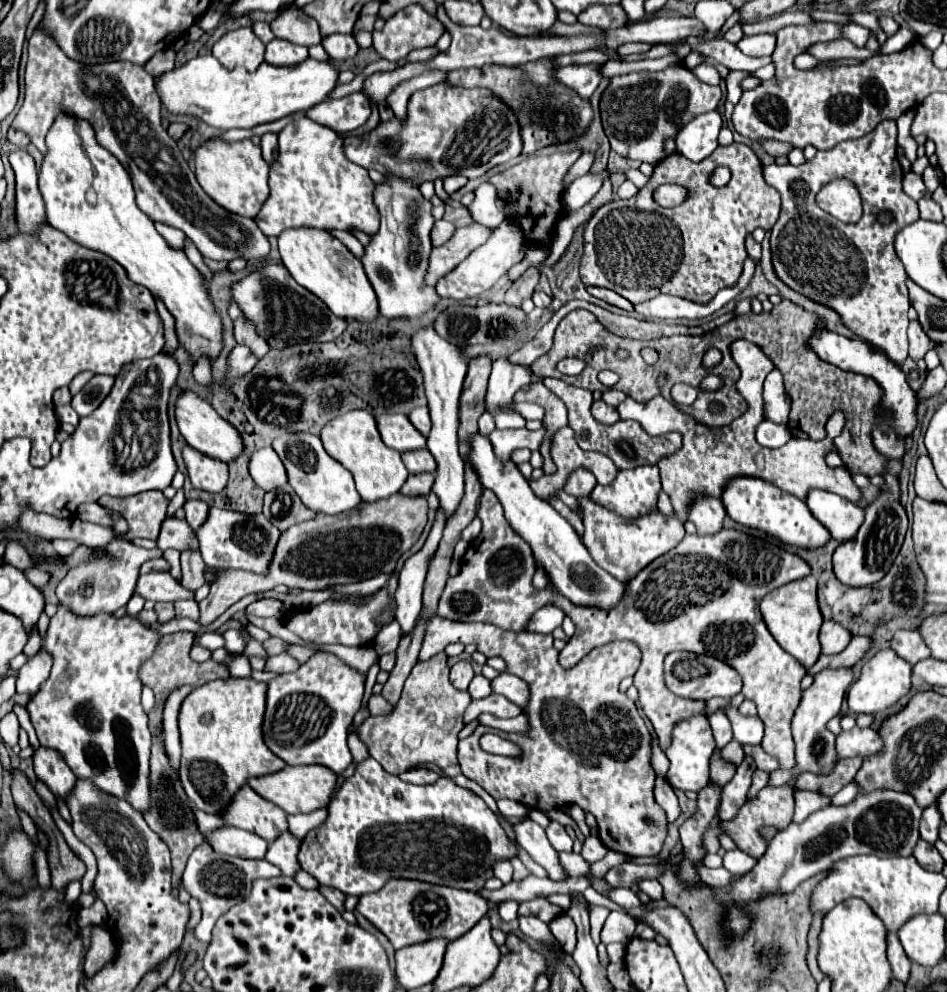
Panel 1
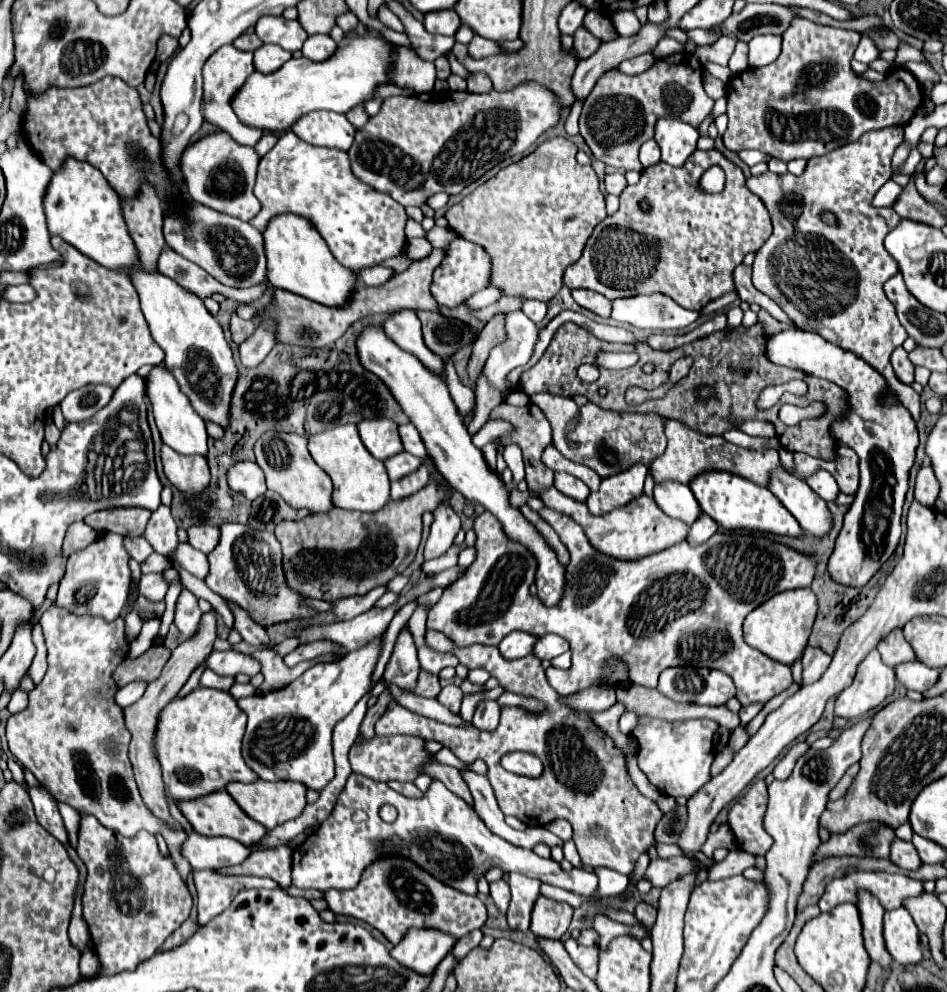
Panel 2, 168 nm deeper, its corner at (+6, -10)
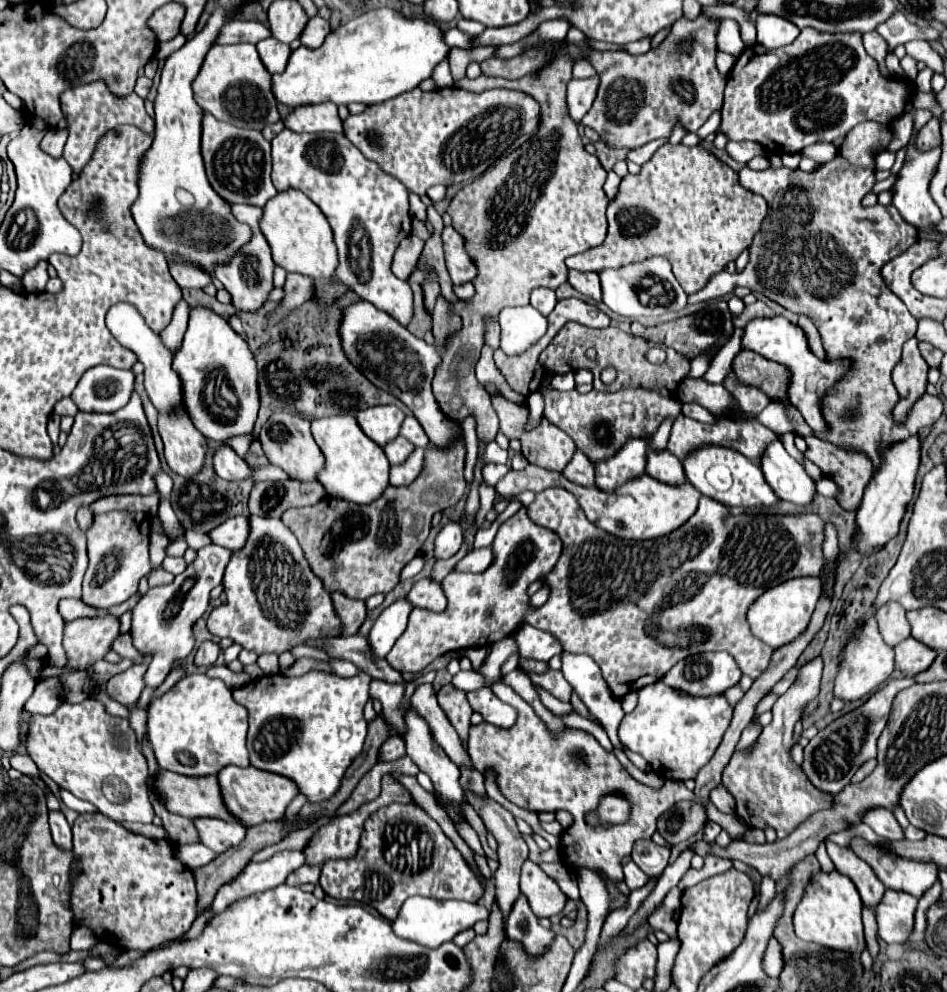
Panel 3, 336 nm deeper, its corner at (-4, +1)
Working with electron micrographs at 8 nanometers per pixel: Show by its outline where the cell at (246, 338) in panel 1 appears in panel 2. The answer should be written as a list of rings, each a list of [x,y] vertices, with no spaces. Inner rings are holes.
[[[232,314],[230,330],[232,330],[234,342],[236,342],[236,344],[242,344],[242,340],[254,330],[254,322],[252,322],[252,320],[242,320],[238,314]]]

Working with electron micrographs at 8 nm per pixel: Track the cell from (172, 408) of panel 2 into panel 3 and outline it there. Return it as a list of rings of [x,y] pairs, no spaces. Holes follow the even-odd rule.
[[[116,303],[106,315],[106,325],[116,337],[116,341],[134,351],[138,361],[144,363],[144,387],[158,413],[170,415],[170,411],[186,411],[182,403],[182,381],[178,379],[178,373],[172,367],[172,353],[168,347],[164,347],[162,339],[156,333],[152,333],[152,329],[144,323],[136,307],[132,307],[130,303]]]

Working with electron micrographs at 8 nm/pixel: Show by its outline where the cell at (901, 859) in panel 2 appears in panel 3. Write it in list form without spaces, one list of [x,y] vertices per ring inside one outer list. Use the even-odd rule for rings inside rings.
[[[874,809],[868,811],[864,817],[864,823],[870,825],[874,829],[874,833],[878,833],[880,837],[886,837],[890,841],[898,841],[904,839],[904,829],[900,827],[900,823],[896,821],[894,813],[888,809]]]

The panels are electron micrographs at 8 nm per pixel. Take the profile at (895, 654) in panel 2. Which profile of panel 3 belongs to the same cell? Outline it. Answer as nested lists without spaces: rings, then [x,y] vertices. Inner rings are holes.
[[[890,601],[890,603],[882,605],[876,611],[876,621],[878,621],[878,627],[880,627],[880,633],[882,633],[884,641],[890,647],[894,647],[902,639],[910,637],[910,623],[906,619],[906,611],[896,601]]]

